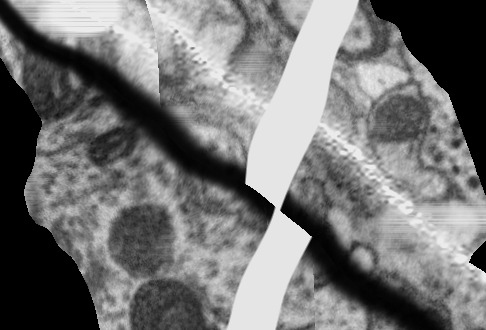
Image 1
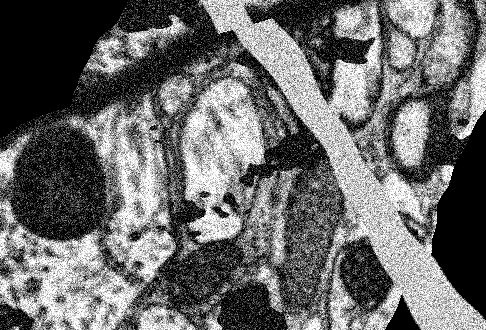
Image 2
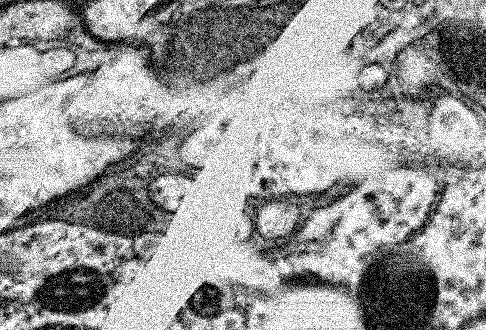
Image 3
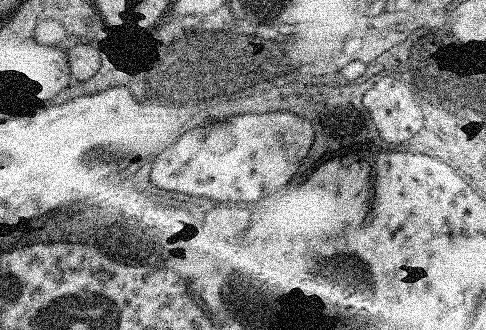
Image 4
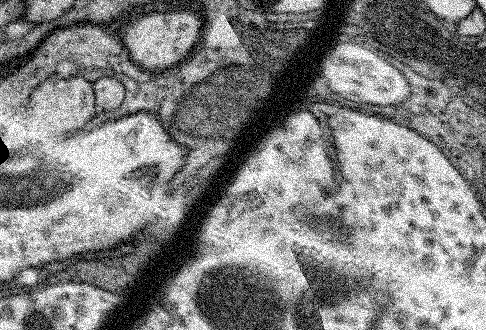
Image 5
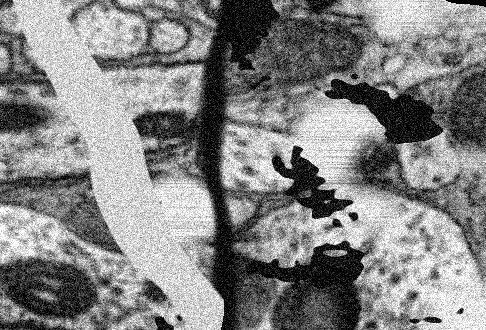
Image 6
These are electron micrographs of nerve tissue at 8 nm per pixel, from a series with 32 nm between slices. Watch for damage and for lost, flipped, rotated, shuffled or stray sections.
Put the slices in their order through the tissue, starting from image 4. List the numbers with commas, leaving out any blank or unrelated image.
4, 6, 5, 1, 3, 2

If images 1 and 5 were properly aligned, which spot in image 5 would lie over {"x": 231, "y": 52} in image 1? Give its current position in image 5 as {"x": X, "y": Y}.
{"x": 166, "y": 130}

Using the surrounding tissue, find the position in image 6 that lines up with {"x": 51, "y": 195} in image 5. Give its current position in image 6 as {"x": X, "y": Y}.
{"x": 24, "y": 125}

